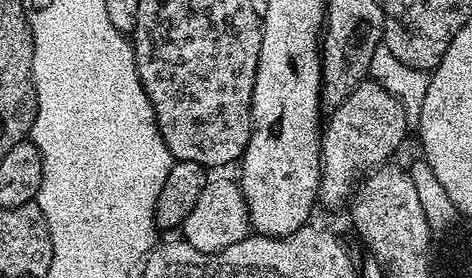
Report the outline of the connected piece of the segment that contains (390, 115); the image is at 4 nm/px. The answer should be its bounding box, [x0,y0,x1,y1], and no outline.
[318,77,406,207]

